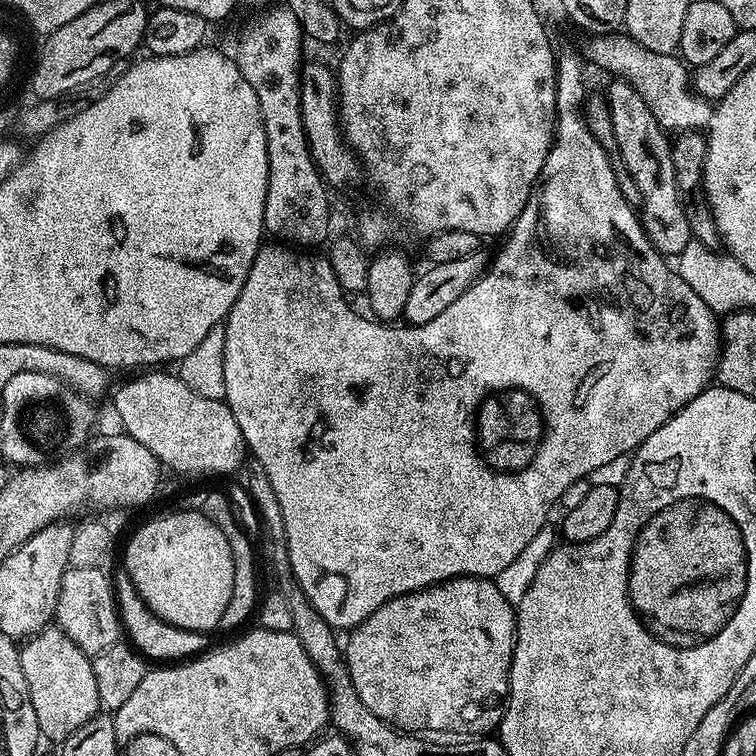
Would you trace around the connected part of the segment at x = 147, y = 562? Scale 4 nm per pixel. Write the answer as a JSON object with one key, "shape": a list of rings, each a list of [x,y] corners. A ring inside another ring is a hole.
{"shape":[[[175,510],[169,516],[148,520],[128,540],[124,548],[123,567],[132,576],[141,597],[153,613],[162,620],[186,631],[211,633],[220,628],[220,619],[234,590],[234,558],[226,534],[206,518],[203,511]]]}

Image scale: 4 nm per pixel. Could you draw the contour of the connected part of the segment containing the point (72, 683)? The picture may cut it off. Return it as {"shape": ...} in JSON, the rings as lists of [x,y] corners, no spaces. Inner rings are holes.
{"shape":[[[45,626],[29,635],[20,648],[20,665],[45,741],[63,742],[78,726],[101,711],[92,661],[59,626]]]}

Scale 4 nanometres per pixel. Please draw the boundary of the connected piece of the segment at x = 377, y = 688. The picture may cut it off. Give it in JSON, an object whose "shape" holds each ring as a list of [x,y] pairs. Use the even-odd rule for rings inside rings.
{"shape":[[[457,576],[420,592],[411,592],[405,596],[396,596],[386,602],[370,618],[366,618],[357,628],[351,629],[352,636],[346,640],[343,649],[344,659],[348,662],[350,678],[354,682],[354,690],[358,690],[358,698],[366,702],[366,706],[378,718],[382,718],[393,728],[405,734],[436,734],[432,732],[457,732],[460,738],[476,738],[499,725],[504,717],[504,705],[508,698],[508,671],[512,665],[512,647],[516,645],[516,614],[513,605],[498,590],[498,586],[488,578],[479,576]]]}

